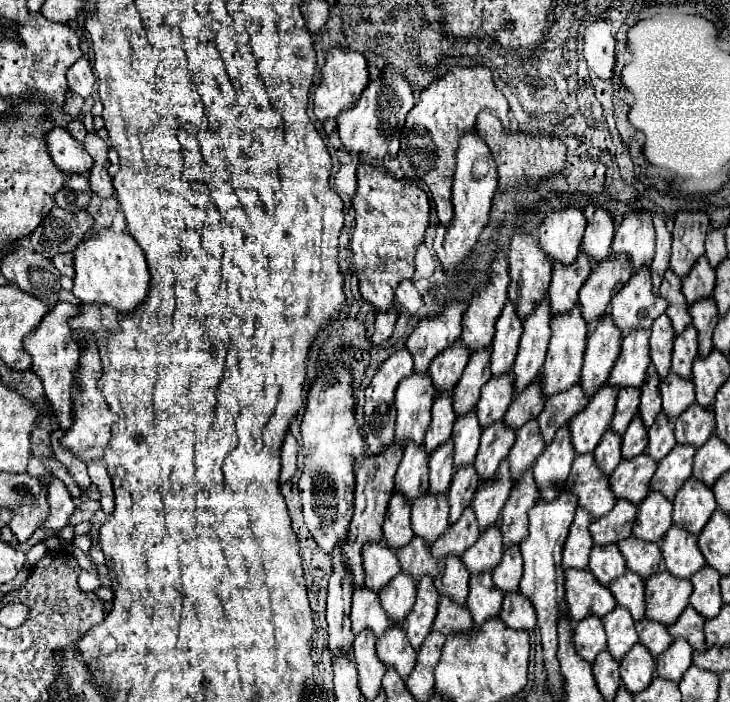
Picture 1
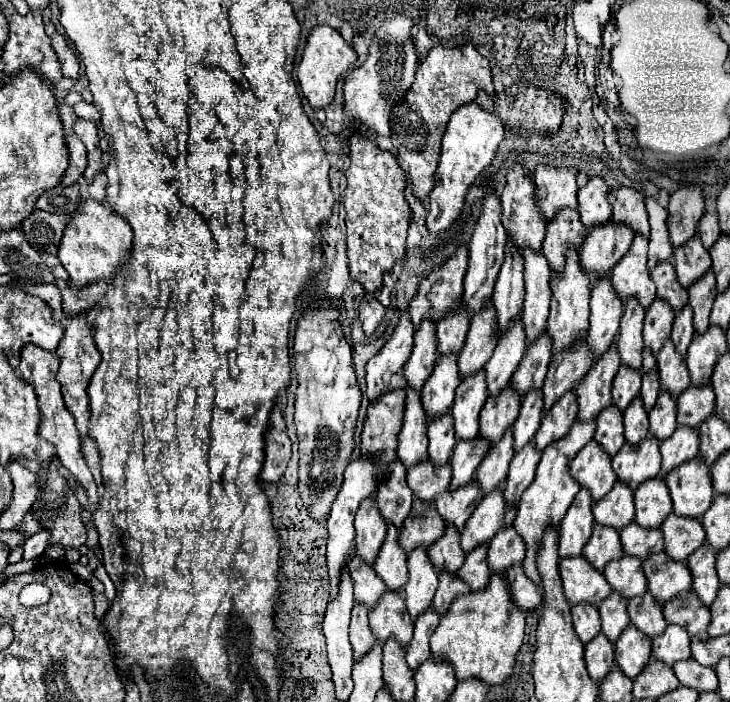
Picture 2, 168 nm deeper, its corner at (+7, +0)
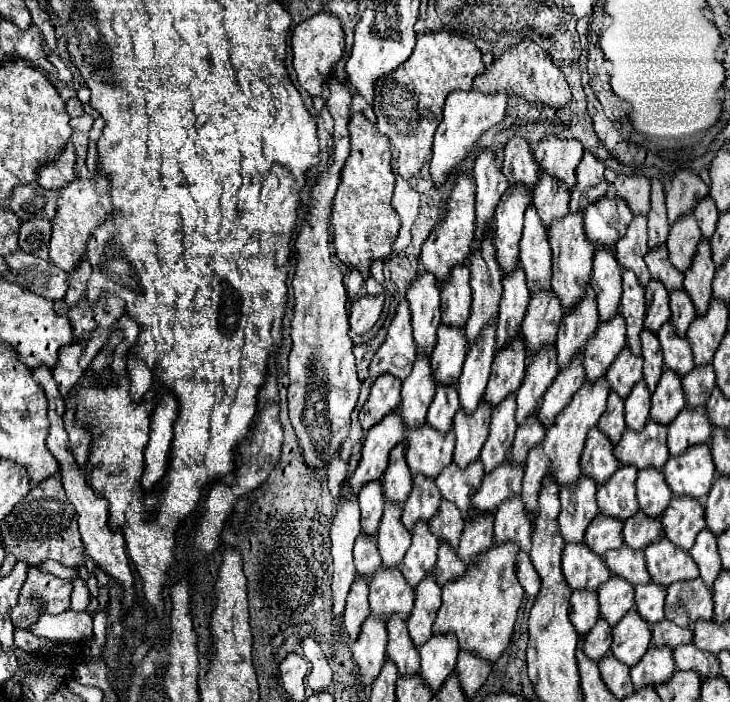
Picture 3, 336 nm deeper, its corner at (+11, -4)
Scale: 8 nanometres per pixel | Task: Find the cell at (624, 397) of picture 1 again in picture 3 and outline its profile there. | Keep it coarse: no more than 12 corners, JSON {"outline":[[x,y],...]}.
{"outline":[[629,347],[605,373],[611,389],[625,399],[643,379],[643,357]]}

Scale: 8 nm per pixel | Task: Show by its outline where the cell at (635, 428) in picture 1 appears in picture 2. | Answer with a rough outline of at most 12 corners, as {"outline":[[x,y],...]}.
{"outline":[[641,397],[623,413],[625,441],[639,443],[647,437],[647,411]]}

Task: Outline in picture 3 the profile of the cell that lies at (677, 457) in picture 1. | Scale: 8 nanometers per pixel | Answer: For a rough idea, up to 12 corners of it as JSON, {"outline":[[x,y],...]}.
{"outline":[[705,405],[689,407],[669,423],[669,453],[711,437]]}

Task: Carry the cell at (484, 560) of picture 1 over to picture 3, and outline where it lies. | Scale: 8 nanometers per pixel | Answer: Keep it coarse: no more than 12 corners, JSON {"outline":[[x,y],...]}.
{"outline":[[505,459],[483,477],[477,513],[519,495],[523,467]]}

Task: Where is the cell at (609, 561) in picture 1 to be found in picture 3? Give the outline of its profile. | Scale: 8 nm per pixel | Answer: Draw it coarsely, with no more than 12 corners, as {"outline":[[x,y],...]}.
{"outline":[[599,513],[585,543],[599,557],[623,545],[623,521]]}

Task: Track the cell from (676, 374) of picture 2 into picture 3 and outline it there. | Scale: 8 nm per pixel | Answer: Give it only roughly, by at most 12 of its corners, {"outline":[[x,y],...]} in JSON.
{"outline":[[673,321],[659,329],[667,369],[685,375],[695,367],[689,339]]}

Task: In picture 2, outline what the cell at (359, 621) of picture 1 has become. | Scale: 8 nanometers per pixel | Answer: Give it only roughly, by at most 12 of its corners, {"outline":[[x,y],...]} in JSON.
{"outline":[[355,557],[349,573],[355,603],[373,609],[385,593],[373,567]]}

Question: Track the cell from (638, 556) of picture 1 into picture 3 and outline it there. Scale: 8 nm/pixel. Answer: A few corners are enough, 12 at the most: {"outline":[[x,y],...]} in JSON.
{"outline":[[637,511],[625,521],[625,545],[645,549],[663,539],[659,517]]}

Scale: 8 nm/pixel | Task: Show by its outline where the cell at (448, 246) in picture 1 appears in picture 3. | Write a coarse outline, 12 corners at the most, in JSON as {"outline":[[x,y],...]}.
{"outline":[[451,91],[433,139],[437,185],[505,117],[505,93]]}

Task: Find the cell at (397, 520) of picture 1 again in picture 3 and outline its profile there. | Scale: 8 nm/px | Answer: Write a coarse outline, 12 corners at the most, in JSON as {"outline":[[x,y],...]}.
{"outline":[[405,445],[389,455],[383,473],[385,497],[403,503],[413,475],[405,461]]}

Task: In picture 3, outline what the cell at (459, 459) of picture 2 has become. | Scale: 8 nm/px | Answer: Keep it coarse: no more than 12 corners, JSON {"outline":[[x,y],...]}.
{"outline":[[481,399],[475,413],[453,419],[453,459],[465,467],[479,457],[491,409]]}

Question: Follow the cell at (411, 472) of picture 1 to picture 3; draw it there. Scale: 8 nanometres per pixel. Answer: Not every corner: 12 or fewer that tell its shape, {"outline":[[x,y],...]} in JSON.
{"outline":[[417,353],[403,381],[401,417],[409,429],[425,423],[435,395],[429,357]]}

